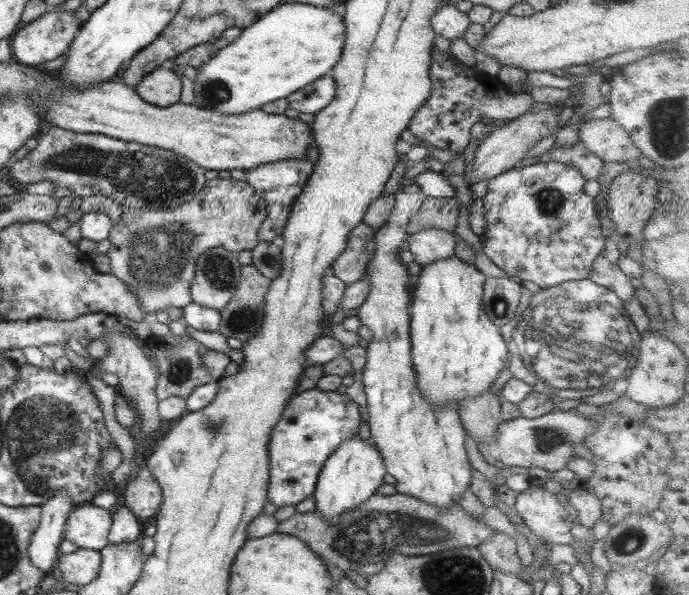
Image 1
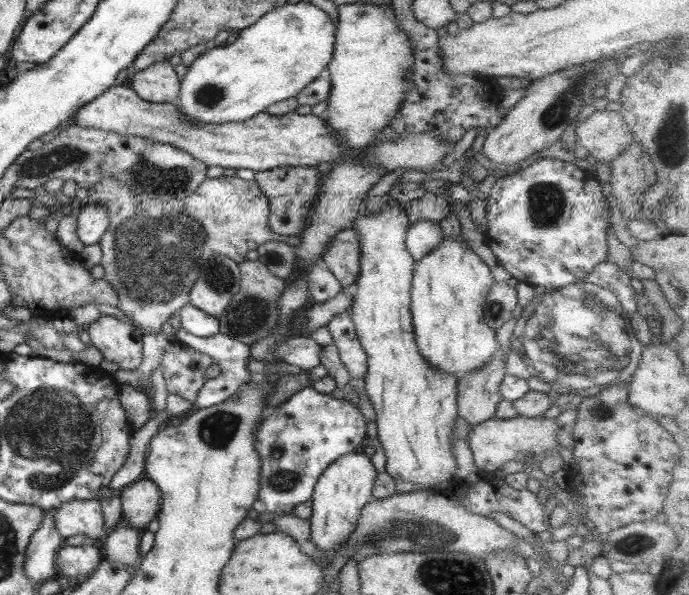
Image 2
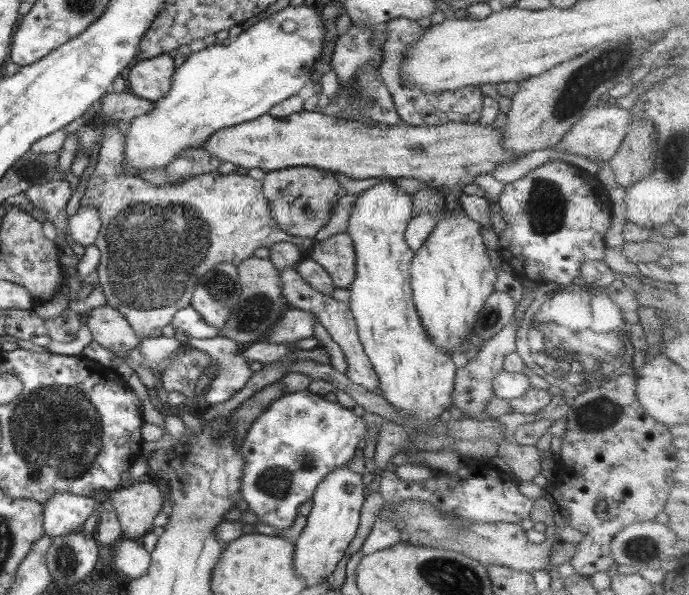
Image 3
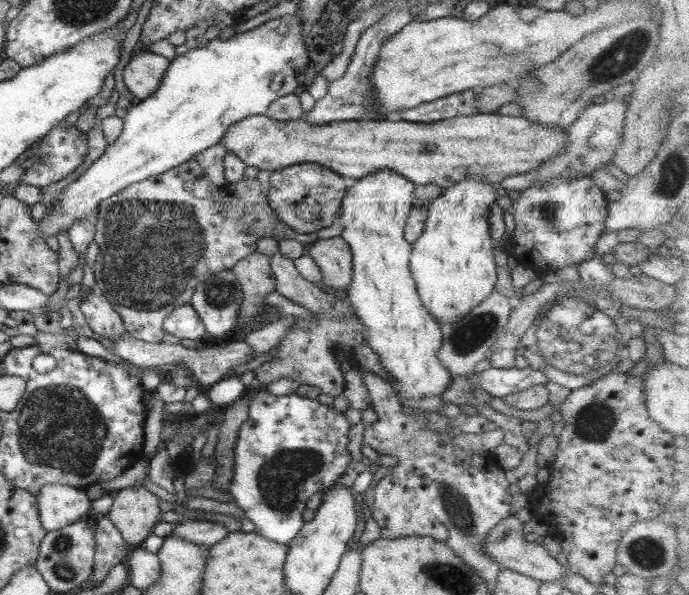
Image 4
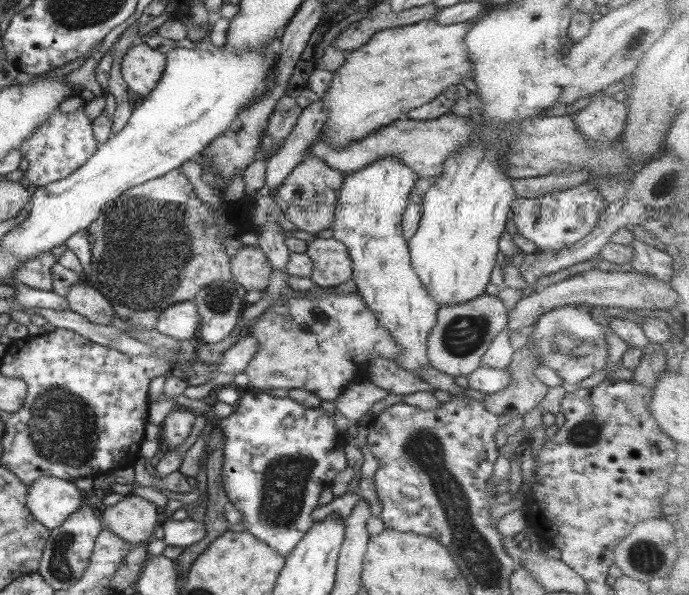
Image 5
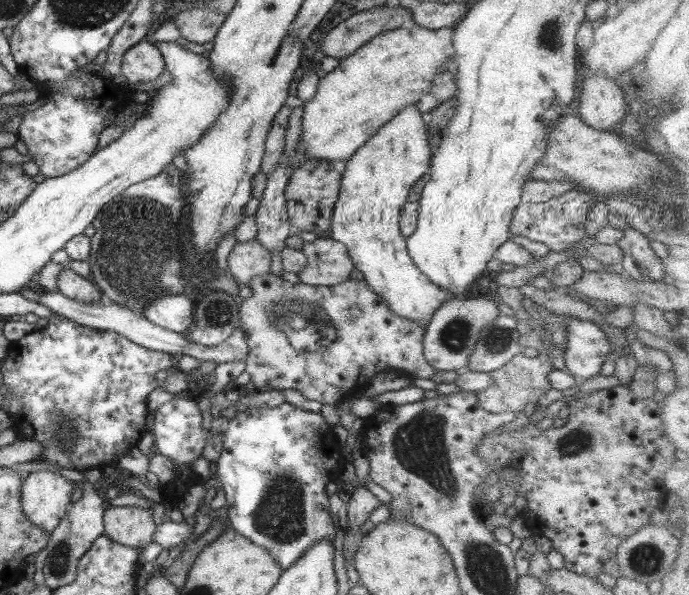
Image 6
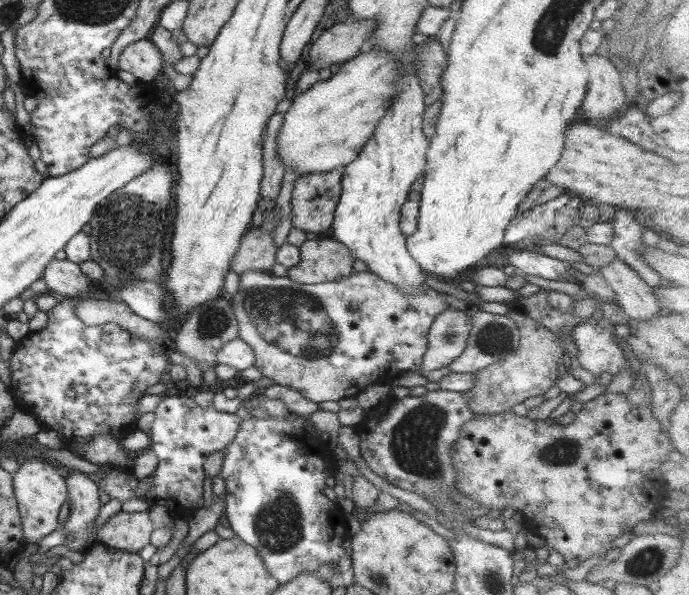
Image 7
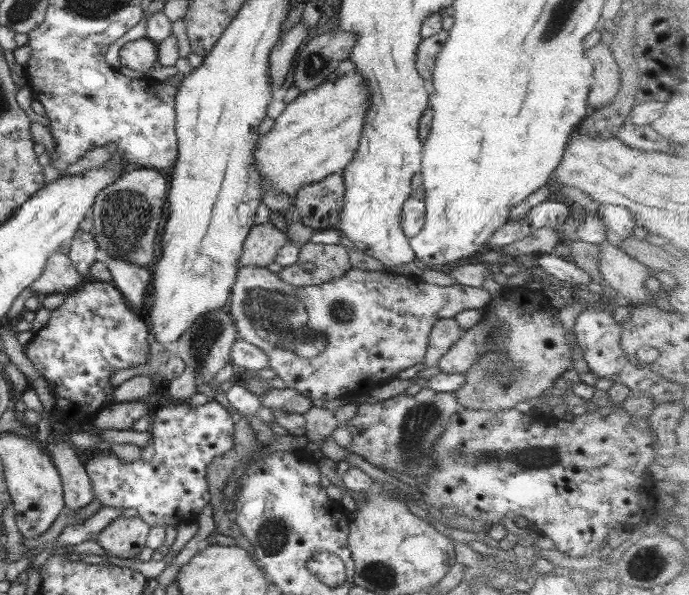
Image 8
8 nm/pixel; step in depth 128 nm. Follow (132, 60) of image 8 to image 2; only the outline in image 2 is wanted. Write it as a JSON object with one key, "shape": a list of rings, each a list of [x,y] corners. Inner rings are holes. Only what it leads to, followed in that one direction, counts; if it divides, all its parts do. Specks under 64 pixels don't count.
{"shape":[[[168,60],[132,71],[127,84],[141,100],[154,103],[175,102],[180,89],[180,80]]]}

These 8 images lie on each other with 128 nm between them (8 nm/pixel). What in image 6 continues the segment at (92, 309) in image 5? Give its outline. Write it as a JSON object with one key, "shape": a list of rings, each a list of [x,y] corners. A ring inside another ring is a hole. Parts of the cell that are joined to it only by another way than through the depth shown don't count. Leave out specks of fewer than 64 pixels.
{"shape":[[[65,263],[61,264],[62,270],[57,276],[57,292],[63,296],[81,301],[83,303],[93,303],[101,301],[103,298],[101,292],[94,283],[88,278],[82,278],[71,271]]]}

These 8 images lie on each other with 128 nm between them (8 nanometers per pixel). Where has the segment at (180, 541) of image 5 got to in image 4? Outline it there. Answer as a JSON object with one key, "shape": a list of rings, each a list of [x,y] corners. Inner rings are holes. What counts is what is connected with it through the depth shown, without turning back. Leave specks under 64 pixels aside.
{"shape":[[[186,520],[175,525],[172,531],[173,536],[177,536],[185,542],[189,541],[208,547],[219,542],[227,533],[223,525],[206,520]]]}

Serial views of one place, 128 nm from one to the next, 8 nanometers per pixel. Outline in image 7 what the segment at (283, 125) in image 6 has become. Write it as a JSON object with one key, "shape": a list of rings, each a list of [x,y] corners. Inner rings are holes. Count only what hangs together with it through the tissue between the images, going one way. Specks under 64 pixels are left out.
{"shape":[[[274,112],[267,122],[267,136],[262,142],[262,178],[260,180],[260,198],[275,202],[280,192],[280,182],[284,176],[284,167],[276,156],[276,137],[280,132],[283,114]]]}

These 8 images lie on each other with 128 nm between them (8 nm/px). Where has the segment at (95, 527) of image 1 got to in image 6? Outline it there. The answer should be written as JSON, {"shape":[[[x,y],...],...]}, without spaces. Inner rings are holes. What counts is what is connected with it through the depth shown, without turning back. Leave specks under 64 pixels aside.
{"shape":[[[54,471],[23,475],[20,503],[27,520],[50,533],[70,508],[72,483]]]}

